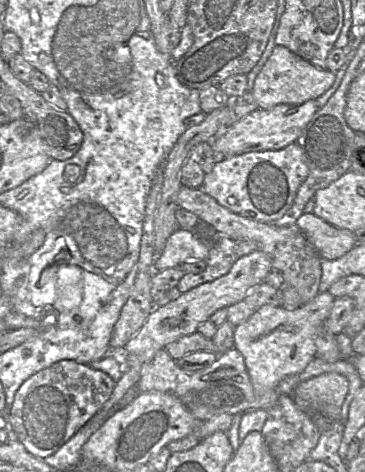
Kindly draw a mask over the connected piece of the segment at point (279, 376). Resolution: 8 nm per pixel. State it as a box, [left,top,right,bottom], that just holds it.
[234,291,334,396]

